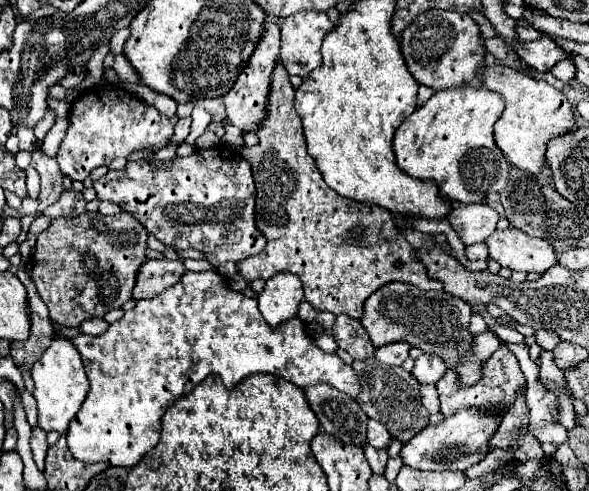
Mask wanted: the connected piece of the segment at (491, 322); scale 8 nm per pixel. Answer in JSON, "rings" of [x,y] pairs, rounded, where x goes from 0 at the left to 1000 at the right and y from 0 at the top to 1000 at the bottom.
{"rings":[[[815,621],[815,623],[800,623],[801,633],[805,637],[813,637],[820,644],[823,656],[827,658],[829,666],[834,666],[834,670],[839,672],[842,682],[856,697],[862,699],[888,699],[891,701],[891,684],[888,684],[879,674],[868,670],[859,664],[852,664],[846,660],[840,654],[840,648],[837,648],[830,635],[827,635],[825,621]]]}

